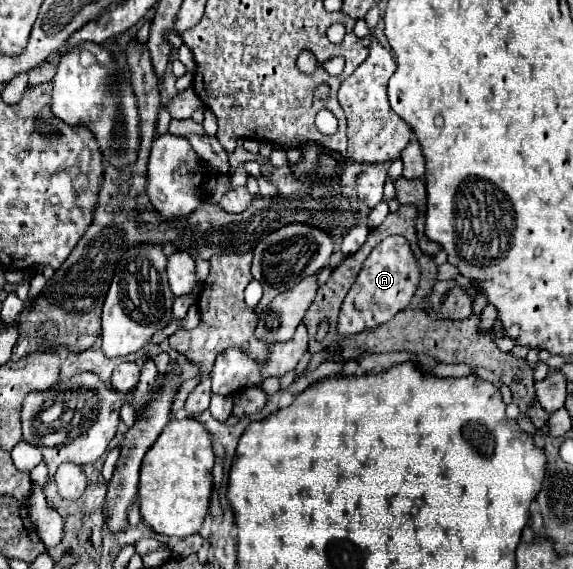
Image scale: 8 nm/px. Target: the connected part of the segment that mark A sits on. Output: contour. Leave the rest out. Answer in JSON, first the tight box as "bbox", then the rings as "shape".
{"bbox":[336,236,420,338],"shape":[[[390,236],[382,240],[366,258],[356,282],[348,290],[340,314],[336,330],[340,338],[348,338],[354,334],[360,334],[370,328],[378,328],[386,324],[390,318],[394,318],[400,310],[404,310],[410,302],[410,298],[416,292],[420,280],[418,262],[410,250],[410,244],[402,236]]]}

